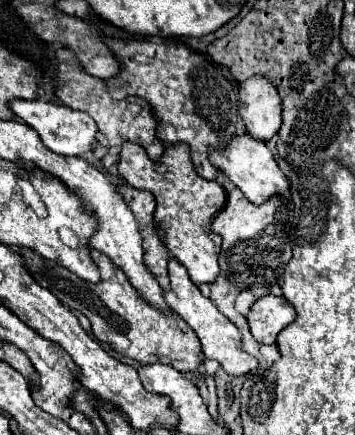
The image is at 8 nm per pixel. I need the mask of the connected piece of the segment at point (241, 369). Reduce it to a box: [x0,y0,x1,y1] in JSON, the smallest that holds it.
[163,259,259,375]

